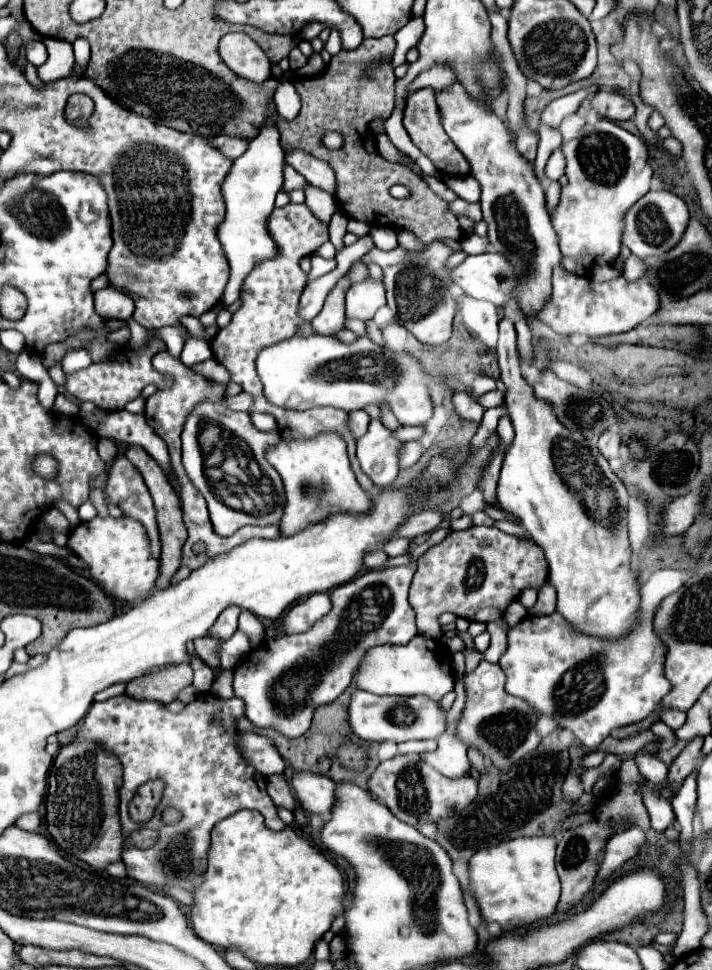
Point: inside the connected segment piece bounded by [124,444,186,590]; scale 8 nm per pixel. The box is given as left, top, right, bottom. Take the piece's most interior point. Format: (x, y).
(172, 530)

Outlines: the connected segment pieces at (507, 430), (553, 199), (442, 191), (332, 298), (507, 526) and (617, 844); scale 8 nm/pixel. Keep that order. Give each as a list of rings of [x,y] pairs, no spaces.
[[[502,416],[502,418],[498,420],[496,434],[500,436],[500,440],[502,440],[504,444],[510,444],[510,440],[514,438],[514,428],[512,428],[512,422],[510,422],[508,416]]]
[[[552,182],[552,184],[546,188],[546,208],[548,208],[550,216],[554,214],[556,206],[558,206],[558,200],[560,200],[560,184],[558,184],[558,182]]]
[[[424,176],[424,180],[426,180],[426,184],[438,194],[438,196],[442,196],[446,202],[454,202],[458,196],[456,196],[456,192],[452,192],[440,178],[430,178],[430,176]]]
[[[348,276],[338,280],[338,284],[332,288],[332,292],[326,296],[326,302],[320,310],[320,314],[312,320],[312,326],[318,334],[334,334],[340,328],[344,328],[344,292],[351,286]]]
[[[496,521],[495,526],[501,531],[520,538],[528,538],[526,530],[521,526],[511,522]]]
[[[630,828],[612,836],[606,846],[598,878],[604,878],[612,870],[616,870],[622,862],[626,862],[626,858],[632,858],[634,854],[638,854],[644,842],[646,842],[646,832],[642,828]]]

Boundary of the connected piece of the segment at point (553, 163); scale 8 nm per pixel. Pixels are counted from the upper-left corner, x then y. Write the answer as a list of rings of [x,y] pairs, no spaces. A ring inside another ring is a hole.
[[[558,150],[558,152],[554,152],[550,156],[544,172],[546,172],[546,178],[550,178],[550,180],[558,180],[564,174],[564,156],[562,156],[562,150]]]

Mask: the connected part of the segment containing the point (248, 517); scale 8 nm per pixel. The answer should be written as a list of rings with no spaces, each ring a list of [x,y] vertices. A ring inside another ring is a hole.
[[[224,400],[200,402],[188,414],[182,430],[182,462],[192,484],[208,502],[210,522],[218,536],[230,536],[248,524],[276,524],[282,518],[282,508],[286,504],[282,480],[264,458],[266,444],[276,442],[278,432],[256,430],[248,418],[248,412],[232,412]],[[210,428],[218,428],[220,438],[216,444],[208,446],[200,442],[200,434]],[[218,450],[224,450],[222,460],[218,460]]]

